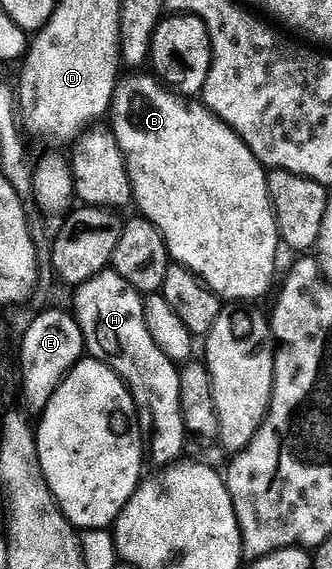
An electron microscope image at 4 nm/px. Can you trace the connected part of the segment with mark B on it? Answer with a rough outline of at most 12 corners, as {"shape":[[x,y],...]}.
{"shape":[[119,81],[137,213],[220,300],[262,298],[267,167],[201,101]]}

